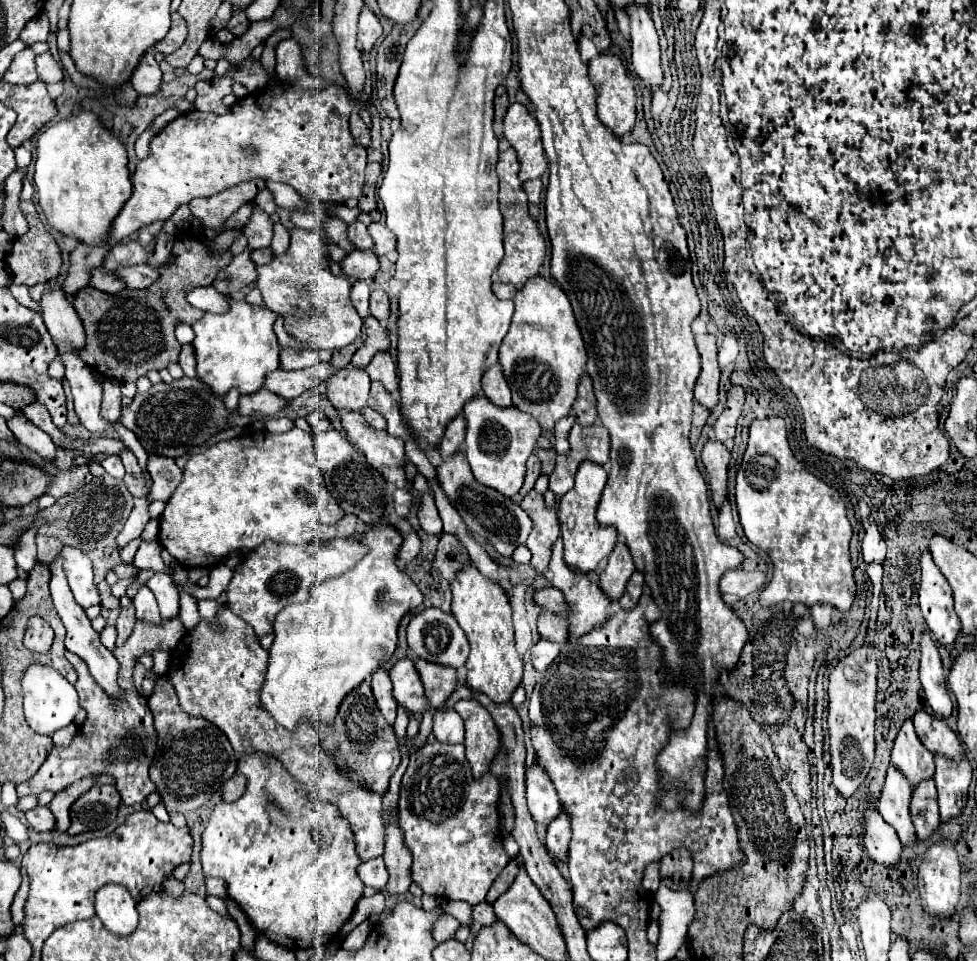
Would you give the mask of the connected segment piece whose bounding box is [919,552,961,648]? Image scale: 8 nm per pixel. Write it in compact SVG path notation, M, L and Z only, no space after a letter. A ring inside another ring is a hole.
M923 552L921 568L923 574L919 584L919 604L923 610L923 618L935 640L951 648L961 632L959 616L953 610L951 586L931 560L929 552Z

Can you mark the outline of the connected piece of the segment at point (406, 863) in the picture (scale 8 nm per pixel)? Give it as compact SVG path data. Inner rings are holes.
M387 822L385 826L385 866L389 872L389 882L385 890L391 896L405 894L411 886L411 852L403 842L403 832L397 822Z

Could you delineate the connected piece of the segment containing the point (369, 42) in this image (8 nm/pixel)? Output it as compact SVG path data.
M363 6L361 14L359 14L359 32L357 32L357 40L361 44L361 50L371 52L371 48L379 36L381 36L379 18L371 12L369 6Z

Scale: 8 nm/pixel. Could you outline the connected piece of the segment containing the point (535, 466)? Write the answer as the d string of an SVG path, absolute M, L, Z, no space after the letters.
M531 454L531 458L527 460L527 476L525 476L525 484L521 488L521 496L525 496L533 488L539 474L541 474L541 462L539 462L539 458L535 454Z

